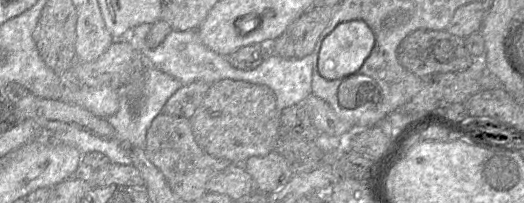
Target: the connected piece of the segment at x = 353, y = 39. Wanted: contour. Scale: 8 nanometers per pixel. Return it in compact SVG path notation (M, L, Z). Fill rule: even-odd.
M363 20L339 24L321 44L317 59L320 75L336 80L355 73L369 57L374 44L374 34Z

